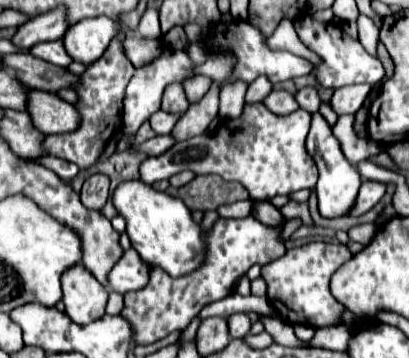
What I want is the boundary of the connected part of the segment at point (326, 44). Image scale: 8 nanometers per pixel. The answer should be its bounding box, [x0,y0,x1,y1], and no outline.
[294,16,384,90]

